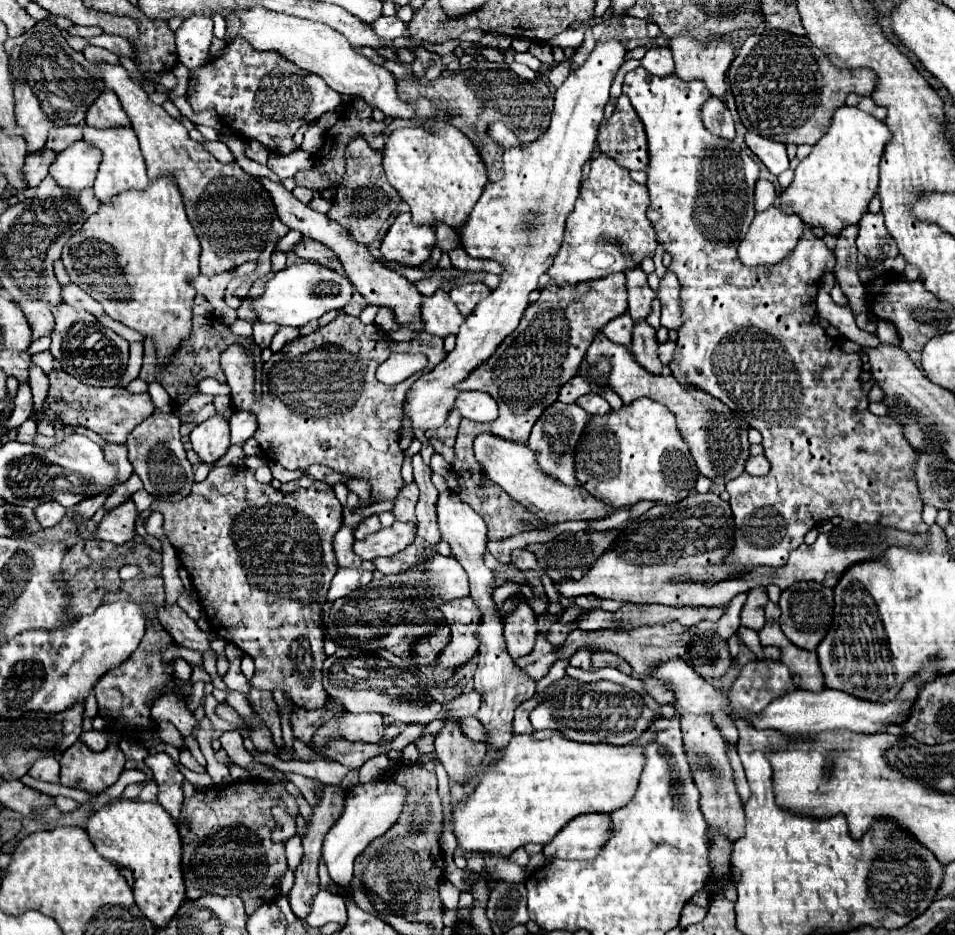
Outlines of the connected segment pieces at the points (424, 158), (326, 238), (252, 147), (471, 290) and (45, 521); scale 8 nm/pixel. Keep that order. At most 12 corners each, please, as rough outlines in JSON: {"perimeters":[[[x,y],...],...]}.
{"perimeters":[[[450,123],[392,131],[382,165],[412,223],[460,227],[488,183]],[[264,181],[280,221],[328,245],[370,305],[422,329],[420,293],[336,221]],[[246,141],[245,155],[266,163],[270,151],[260,141]],[[476,282],[452,287],[449,296],[466,317],[490,289]],[[56,501],[38,505],[34,513],[42,527],[52,527],[66,509]]]}

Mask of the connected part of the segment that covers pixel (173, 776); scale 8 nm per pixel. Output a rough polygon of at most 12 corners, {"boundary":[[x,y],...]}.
{"boundary":[[168,753],[144,763],[158,783],[158,803],[178,819],[184,775]]}

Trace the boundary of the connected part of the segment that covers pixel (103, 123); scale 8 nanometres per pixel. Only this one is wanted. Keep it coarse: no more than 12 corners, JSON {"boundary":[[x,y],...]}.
{"boundary":[[102,91],[86,113],[100,129],[128,125],[116,93]]}

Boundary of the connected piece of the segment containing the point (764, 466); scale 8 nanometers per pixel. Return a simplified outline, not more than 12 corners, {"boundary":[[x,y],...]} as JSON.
{"boundary":[[764,455],[750,457],[746,471],[766,475],[770,465]]}

